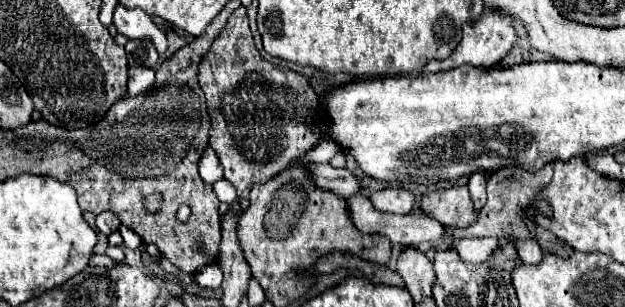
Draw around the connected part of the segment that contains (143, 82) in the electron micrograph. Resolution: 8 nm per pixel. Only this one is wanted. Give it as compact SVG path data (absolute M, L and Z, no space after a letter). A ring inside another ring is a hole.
M135 66L129 68L129 82L127 82L127 96L137 96L145 90L149 90L155 82L155 72L151 68Z

